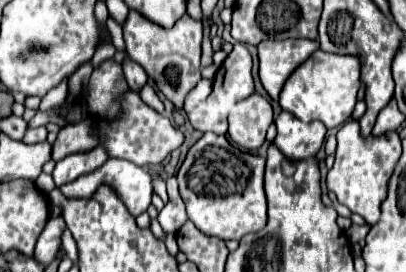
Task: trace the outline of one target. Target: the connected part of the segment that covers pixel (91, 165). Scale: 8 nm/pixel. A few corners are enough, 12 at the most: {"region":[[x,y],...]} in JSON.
{"region":[[106,147],[72,153],[58,163],[51,159],[56,187],[98,169],[110,155]]}

